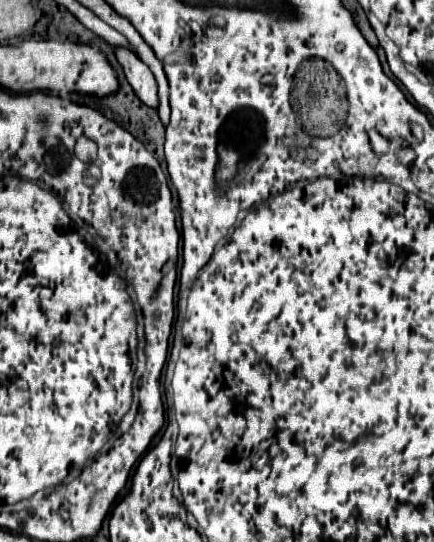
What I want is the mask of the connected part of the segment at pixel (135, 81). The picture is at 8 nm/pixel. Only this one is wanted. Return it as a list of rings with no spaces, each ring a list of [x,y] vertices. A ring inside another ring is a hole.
[[[116,47],[116,57],[124,67],[124,75],[132,85],[134,93],[138,95],[138,99],[144,105],[158,109],[158,85],[152,71],[132,51],[122,51],[120,47]]]

